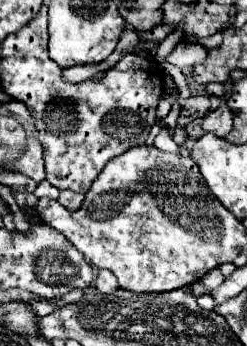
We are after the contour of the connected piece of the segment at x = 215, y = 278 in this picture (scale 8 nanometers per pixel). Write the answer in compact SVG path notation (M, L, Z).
M215 268L200 281L204 287L208 287L208 289L216 289L216 287L220 287L222 283L224 283L224 275L222 275L219 268Z

